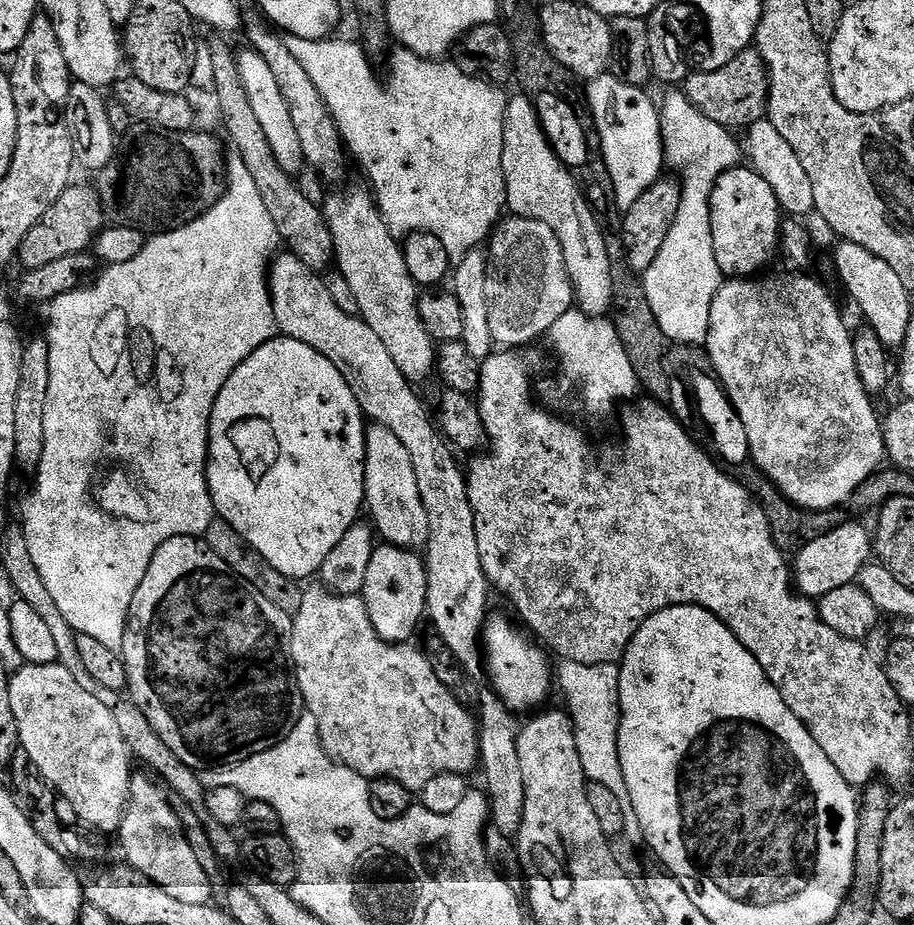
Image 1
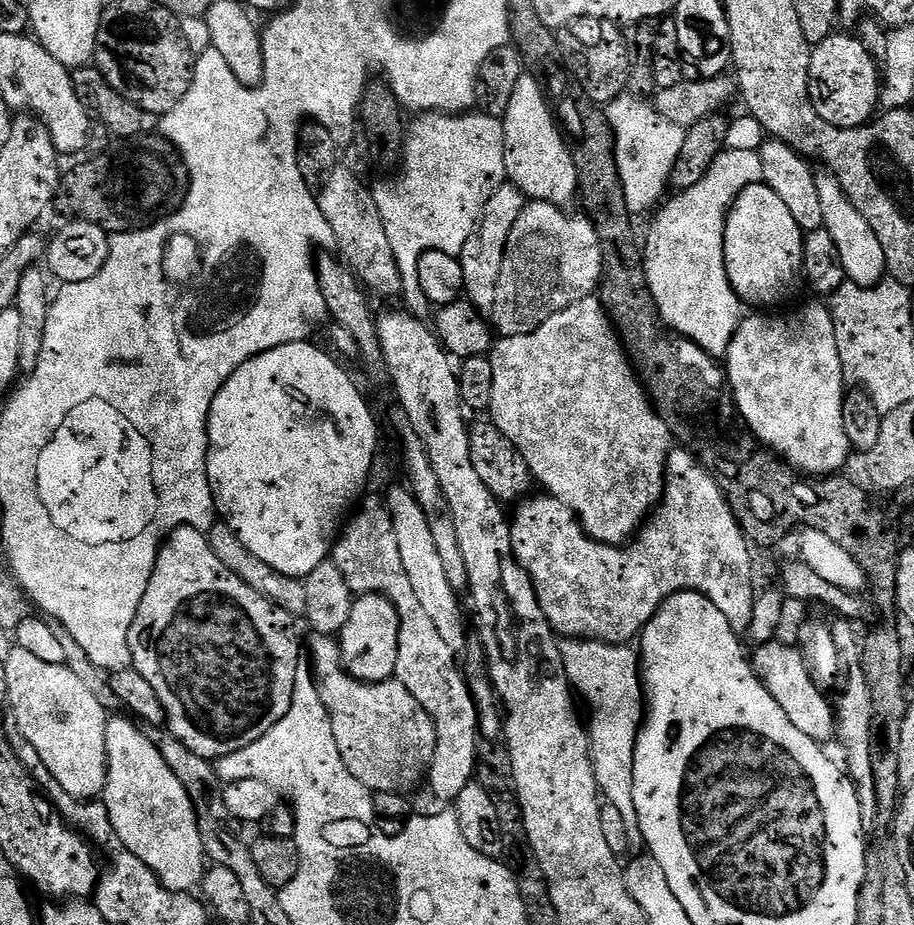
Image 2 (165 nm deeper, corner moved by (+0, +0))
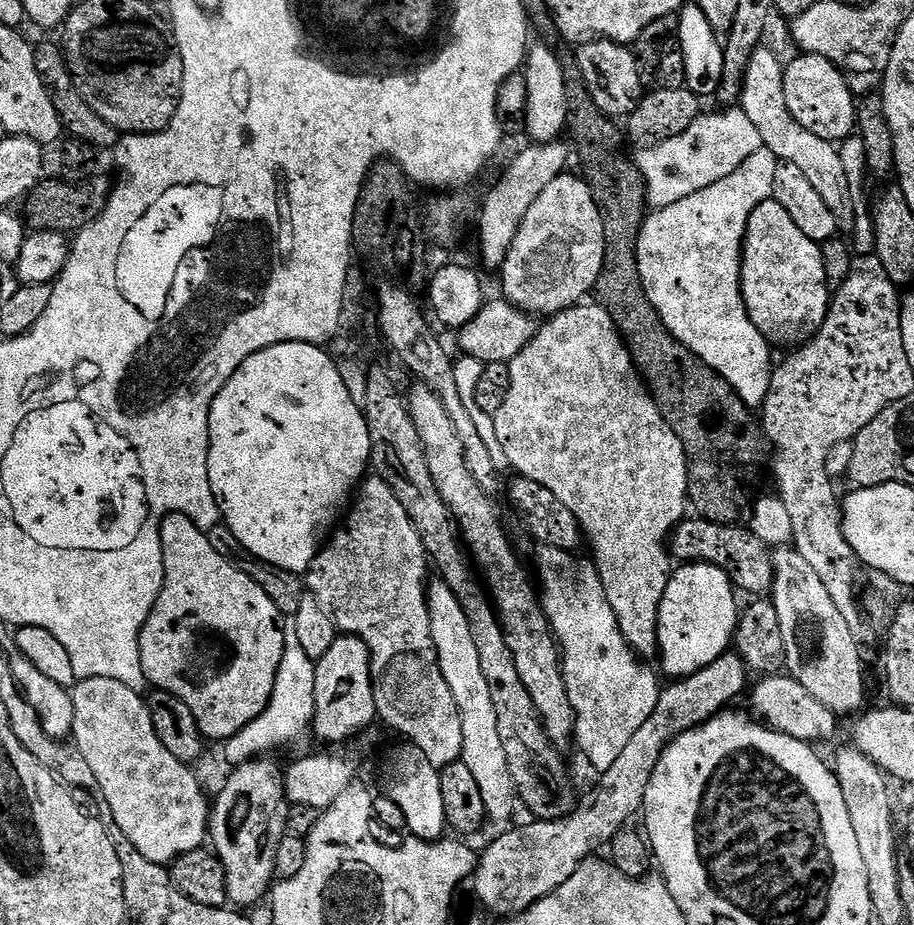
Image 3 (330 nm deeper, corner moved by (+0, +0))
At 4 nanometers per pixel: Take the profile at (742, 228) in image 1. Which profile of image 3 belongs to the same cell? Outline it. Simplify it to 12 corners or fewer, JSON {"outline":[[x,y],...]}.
{"outline":[[774,198],[750,214],[740,293],[769,345],[817,336],[822,250]]}

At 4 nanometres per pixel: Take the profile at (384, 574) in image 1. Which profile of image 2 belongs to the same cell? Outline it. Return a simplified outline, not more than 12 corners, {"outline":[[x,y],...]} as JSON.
{"outline":[[356,596],[338,633],[344,668],[381,684],[396,675],[392,601]]}

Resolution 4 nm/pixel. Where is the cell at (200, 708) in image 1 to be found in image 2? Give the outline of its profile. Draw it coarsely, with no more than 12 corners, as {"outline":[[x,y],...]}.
{"outline":[[175,528],[130,626],[167,731],[217,762],[294,698],[297,621]]}

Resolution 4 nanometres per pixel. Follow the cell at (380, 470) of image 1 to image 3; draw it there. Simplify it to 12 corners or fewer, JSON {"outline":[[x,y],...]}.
{"outline":[[454,590],[426,591],[442,678],[462,714],[462,760],[487,819],[518,797],[490,686]]}

